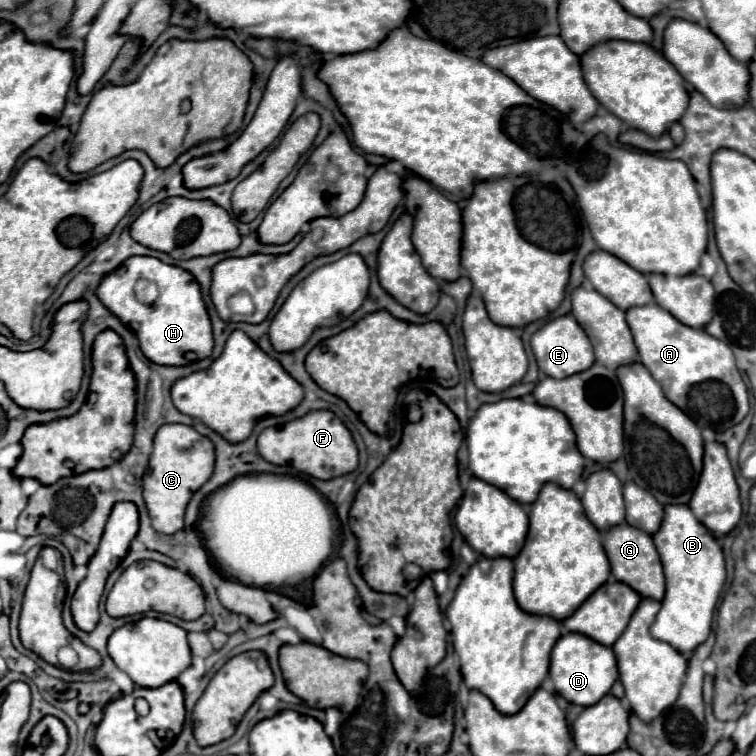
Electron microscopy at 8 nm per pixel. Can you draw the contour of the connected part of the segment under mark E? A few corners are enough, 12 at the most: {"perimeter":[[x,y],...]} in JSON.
{"perimeter":[[571,314],[531,336],[539,370],[567,378],[595,362]]}

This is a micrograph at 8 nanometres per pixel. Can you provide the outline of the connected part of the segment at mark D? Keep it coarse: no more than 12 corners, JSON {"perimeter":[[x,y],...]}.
{"perimeter":[[569,632],[549,674],[567,702],[591,706],[619,678],[615,652]]}

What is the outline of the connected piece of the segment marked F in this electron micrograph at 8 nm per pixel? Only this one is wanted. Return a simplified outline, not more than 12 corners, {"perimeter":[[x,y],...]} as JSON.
{"perimeter":[[329,410],[257,438],[275,466],[319,480],[357,468],[357,446]]}

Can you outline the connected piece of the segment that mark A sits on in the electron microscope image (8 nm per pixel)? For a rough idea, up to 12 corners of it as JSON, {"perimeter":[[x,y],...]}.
{"perimeter":[[651,302],[627,310],[639,362],[699,426],[749,412],[731,348]]}

